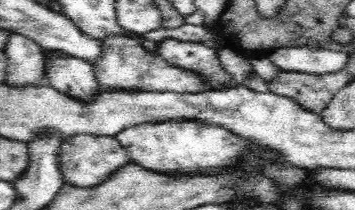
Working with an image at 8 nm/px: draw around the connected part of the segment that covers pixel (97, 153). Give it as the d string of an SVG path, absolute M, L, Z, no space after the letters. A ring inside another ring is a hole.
M75 134L63 140L59 150L59 169L66 183L79 189L99 187L107 182L111 173L123 169L130 162L129 154L115 136L97 136L93 134Z

